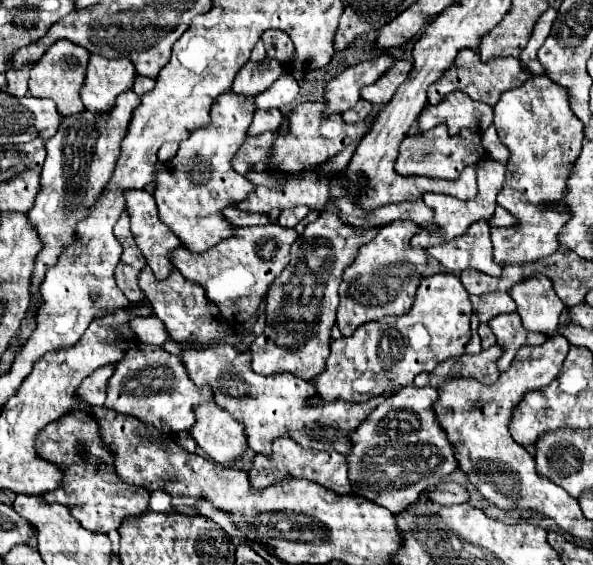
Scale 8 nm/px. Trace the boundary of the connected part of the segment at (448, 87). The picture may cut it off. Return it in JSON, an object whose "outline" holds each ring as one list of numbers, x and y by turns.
{"outline":[[462,49,454,59,454,63,448,67,448,71,432,87,428,87,428,103,432,105,440,103,450,91,464,91,474,101,496,105,496,101,500,99,500,93,508,91,510,87,522,85,528,77,532,75,520,67,520,61,516,57,492,57,484,63,480,61,478,53,474,53,472,49]]}

